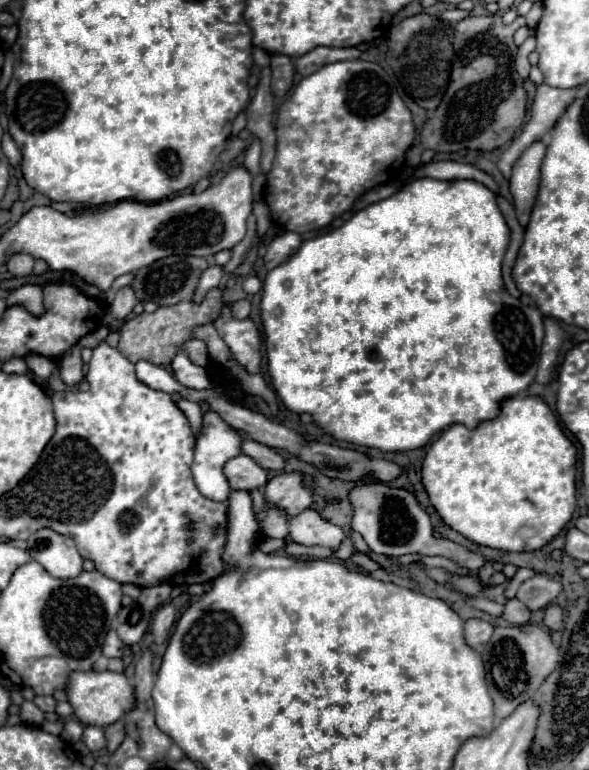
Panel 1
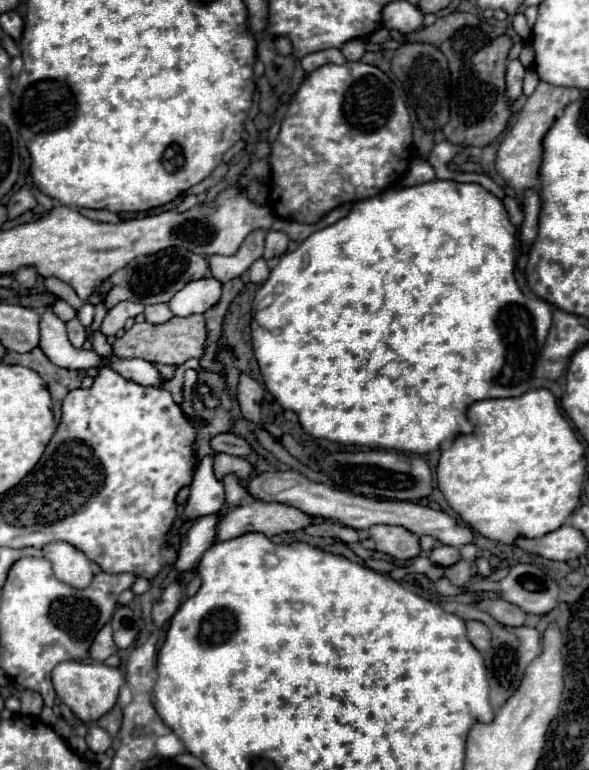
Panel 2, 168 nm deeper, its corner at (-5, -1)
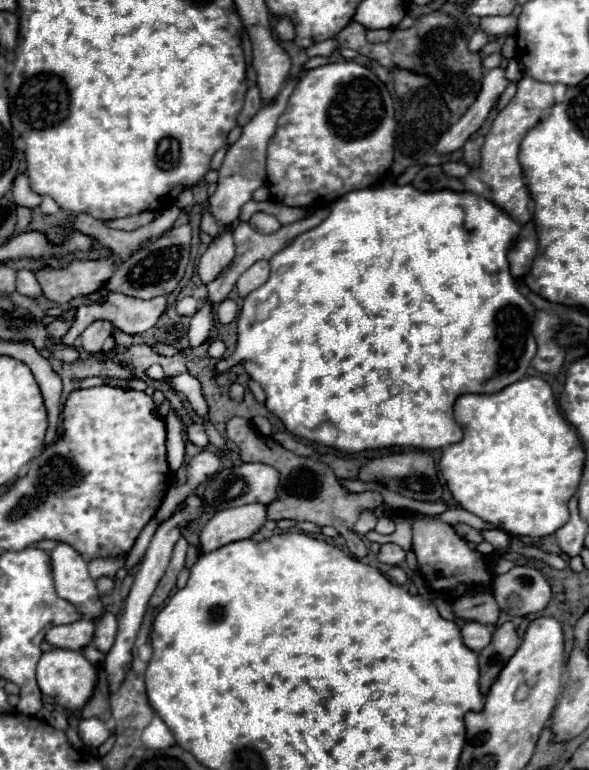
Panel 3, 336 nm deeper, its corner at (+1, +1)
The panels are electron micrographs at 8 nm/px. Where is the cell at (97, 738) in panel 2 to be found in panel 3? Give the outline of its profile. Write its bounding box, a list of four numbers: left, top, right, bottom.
[79,718,109,748]

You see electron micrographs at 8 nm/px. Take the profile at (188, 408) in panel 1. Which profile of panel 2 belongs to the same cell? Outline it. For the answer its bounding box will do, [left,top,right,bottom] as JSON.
[209,432,249,456]

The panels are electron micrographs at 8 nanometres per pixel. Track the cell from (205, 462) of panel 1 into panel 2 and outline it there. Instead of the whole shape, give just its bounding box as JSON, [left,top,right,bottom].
[179,456,225,538]

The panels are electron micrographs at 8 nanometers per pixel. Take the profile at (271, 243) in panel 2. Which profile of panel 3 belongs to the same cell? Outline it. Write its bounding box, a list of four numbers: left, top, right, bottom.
[249,212,281,234]

